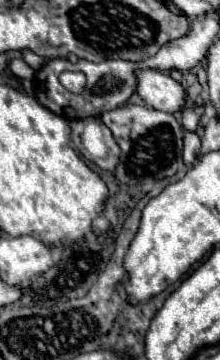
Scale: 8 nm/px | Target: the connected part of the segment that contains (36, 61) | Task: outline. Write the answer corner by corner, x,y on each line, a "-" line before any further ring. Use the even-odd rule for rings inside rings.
23,50
23,52
21,52
21,58
23,58
23,62
25,62
27,66
31,66
33,70
39,70
39,68
45,64
45,60
43,60
41,56
33,54
31,50

